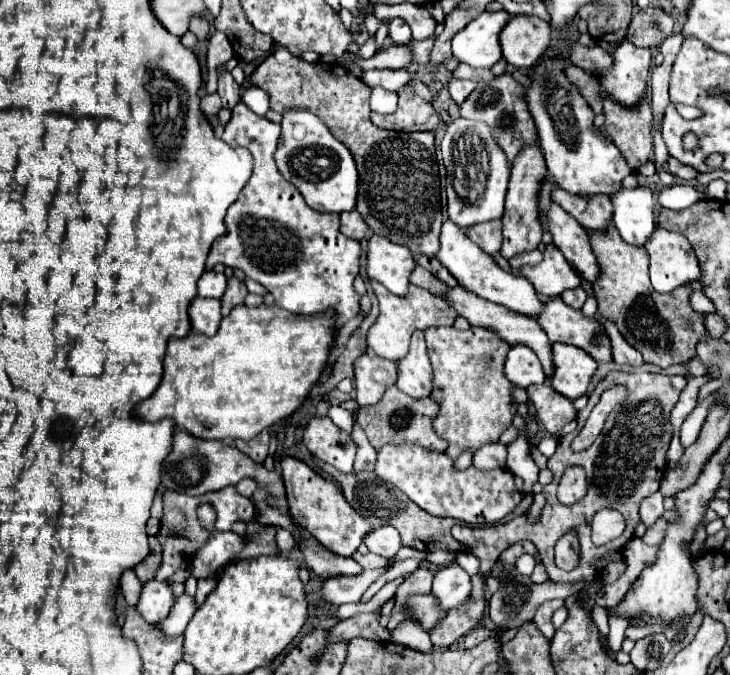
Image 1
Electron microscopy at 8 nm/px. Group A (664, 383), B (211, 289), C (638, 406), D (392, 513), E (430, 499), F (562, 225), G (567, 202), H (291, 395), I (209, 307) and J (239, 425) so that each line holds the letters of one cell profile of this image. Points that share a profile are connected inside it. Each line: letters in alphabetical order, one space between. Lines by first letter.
A C
B
D
E
F
G
H J
I

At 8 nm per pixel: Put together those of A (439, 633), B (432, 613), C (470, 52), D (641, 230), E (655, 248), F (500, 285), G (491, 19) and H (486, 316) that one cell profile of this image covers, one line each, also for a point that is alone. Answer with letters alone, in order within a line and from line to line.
A
B
C G
D
E
F
H

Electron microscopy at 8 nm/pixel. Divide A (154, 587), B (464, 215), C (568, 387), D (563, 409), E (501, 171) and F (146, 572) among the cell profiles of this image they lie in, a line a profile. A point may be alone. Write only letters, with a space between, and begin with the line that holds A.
A
B E
C
D
F

